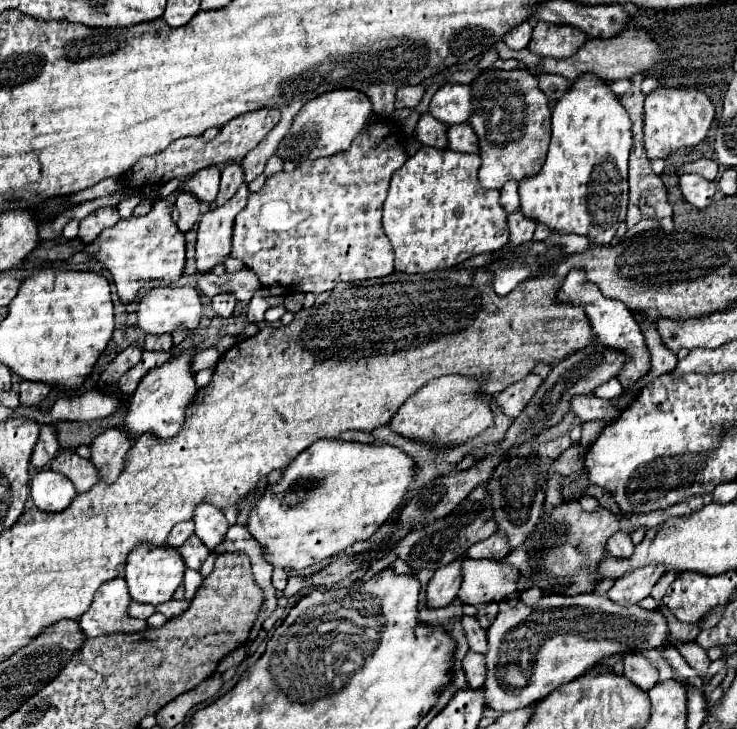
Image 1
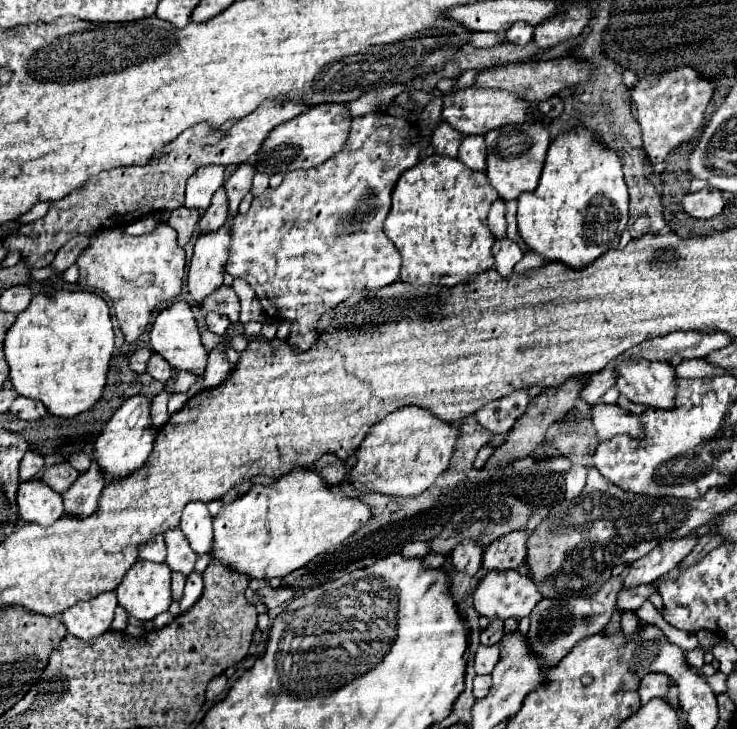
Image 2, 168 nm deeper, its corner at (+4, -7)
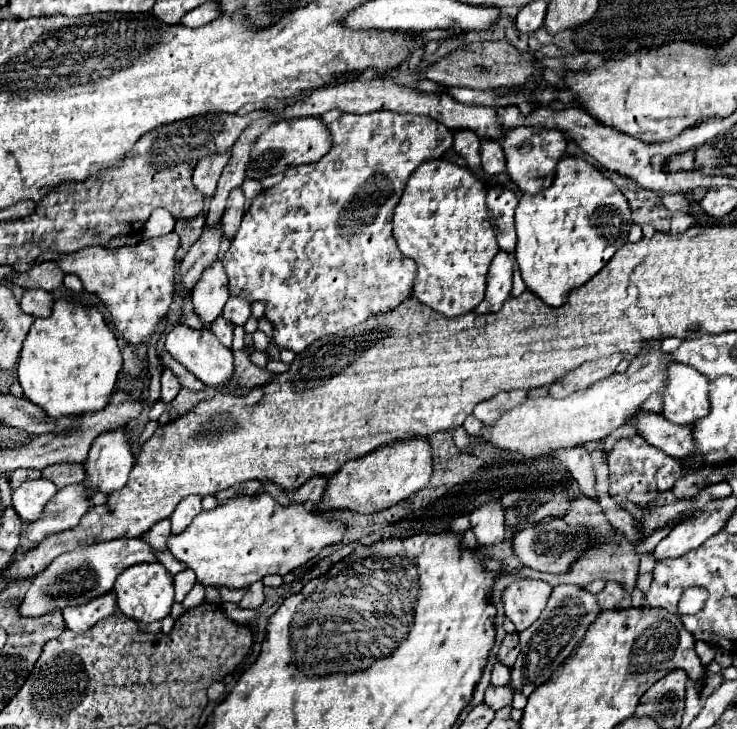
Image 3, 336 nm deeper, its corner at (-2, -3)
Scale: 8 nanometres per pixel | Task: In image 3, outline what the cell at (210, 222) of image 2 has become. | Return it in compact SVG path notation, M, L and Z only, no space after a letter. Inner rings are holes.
M217 222L215 226L205 226L199 240L189 248L187 256L181 260L179 266L179 284L183 284L185 290L191 290L203 268L207 268L207 264L211 264L217 258L221 238L223 224Z

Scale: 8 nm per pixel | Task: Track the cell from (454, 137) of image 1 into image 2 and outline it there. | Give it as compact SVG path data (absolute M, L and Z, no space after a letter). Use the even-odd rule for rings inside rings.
M465 136L459 148L459 160L471 170L485 172L485 138L483 136Z

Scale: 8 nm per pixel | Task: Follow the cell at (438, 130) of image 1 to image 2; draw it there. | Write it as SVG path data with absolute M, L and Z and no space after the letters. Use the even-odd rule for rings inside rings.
M441 122L433 132L433 148L441 156L457 158L461 138L463 138L463 134L457 134L457 130L453 130L447 122Z

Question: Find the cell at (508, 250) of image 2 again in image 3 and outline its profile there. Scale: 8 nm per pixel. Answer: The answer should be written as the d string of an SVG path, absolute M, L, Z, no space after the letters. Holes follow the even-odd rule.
M499 250L491 262L489 268L489 280L487 280L487 292L485 300L475 308L475 312L499 312L503 302L511 296L513 286L513 266L515 266L515 252Z

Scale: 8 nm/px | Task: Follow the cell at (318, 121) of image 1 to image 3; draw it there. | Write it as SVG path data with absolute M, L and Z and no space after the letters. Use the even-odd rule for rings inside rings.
M291 118L291 120L281 120L271 126L271 130L265 130L251 154L251 162L247 164L247 178L263 180L267 176L273 176L277 172L285 172L291 166L301 166L301 164L311 164L317 162L321 156L325 156L333 146L331 132L327 124L321 118Z

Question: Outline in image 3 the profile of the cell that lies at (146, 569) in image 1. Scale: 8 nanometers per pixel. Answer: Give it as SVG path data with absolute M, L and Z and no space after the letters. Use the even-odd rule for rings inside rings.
M139 564L139 566L131 566L127 568L117 580L115 580L115 596L117 596L117 606L119 610L137 620L137 622L155 622L155 620L163 620L173 606L173 576L159 564Z

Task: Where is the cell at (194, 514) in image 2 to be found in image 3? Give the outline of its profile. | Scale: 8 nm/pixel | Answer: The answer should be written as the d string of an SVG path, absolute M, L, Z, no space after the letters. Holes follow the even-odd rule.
M187 496L185 500L181 500L175 508L175 512L171 514L171 532L173 534L181 534L183 530L187 530L187 526L193 522L193 518L201 512L201 496Z

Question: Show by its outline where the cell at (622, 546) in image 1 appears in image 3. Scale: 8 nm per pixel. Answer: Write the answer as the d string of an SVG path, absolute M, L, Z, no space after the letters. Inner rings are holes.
M573 584L555 586L541 616L527 630L519 632L521 652L511 670L513 690L521 690L525 696L529 696L535 688L545 684L551 678L551 674L557 670L557 666L581 642L587 628L599 614L601 614L601 606L597 602L597 594L587 592L585 588Z

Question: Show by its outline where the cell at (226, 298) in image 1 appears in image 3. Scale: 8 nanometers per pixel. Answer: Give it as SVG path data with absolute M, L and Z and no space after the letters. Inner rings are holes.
M219 316L219 318L211 324L211 332L213 332L213 334L215 334L227 348L231 348L233 328L235 328L235 324L233 324L233 322L227 322L223 316Z

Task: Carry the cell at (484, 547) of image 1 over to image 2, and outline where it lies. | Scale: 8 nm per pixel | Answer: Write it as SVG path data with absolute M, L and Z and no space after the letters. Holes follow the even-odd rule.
M517 530L497 538L485 548L483 568L485 570L519 570L525 564L527 538L531 530Z

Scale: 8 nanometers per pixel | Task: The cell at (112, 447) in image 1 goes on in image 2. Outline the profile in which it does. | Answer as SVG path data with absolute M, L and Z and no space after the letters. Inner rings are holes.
M91 462L89 472L81 474L77 482L63 494L65 516L85 518L87 514L93 514L97 510L97 500L103 486L105 486L105 478L97 468L97 464Z

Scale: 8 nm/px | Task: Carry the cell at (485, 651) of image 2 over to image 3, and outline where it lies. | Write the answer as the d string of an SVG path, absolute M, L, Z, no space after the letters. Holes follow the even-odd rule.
M497 662L497 664L493 666L493 670L491 670L491 682L493 682L495 686L505 686L505 684L509 682L509 668L507 668L505 664Z

